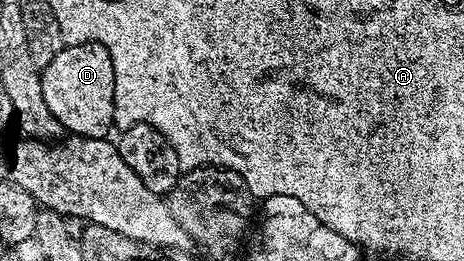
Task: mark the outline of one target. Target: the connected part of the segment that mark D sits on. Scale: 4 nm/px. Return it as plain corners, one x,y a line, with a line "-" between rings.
103,44
64,46
46,68
41,69
44,100
67,133
105,140
114,122
114,83
112,54

